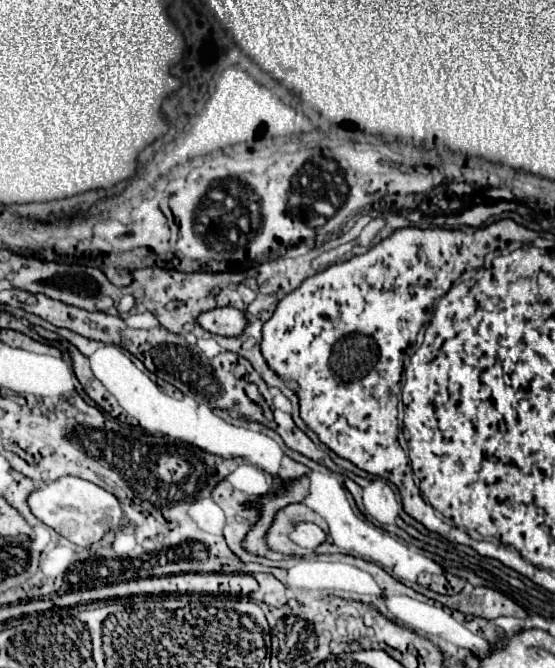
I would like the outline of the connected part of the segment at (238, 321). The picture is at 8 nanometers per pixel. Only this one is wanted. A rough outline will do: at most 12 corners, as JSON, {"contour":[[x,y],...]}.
{"contour":[[216,307],[198,315],[206,331],[224,337],[240,335],[244,313]]}

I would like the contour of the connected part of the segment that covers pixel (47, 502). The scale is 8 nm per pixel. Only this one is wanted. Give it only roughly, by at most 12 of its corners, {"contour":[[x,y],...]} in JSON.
{"contour":[[80,477],[42,483],[28,507],[80,547],[124,521],[118,499]]}

